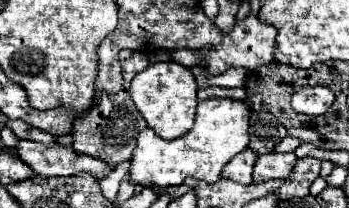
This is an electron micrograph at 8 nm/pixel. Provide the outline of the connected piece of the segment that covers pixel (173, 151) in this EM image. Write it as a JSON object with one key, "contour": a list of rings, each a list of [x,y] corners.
{"contour":[[[212,97],[198,103],[198,115],[192,131],[174,141],[164,141],[152,129],[146,127],[136,141],[132,167],[130,167],[132,181],[142,187],[182,185],[186,177],[206,179],[206,183],[216,183],[222,177],[224,165],[234,155],[238,155],[248,147],[250,143],[248,119],[250,119],[250,107],[246,101]]]}

